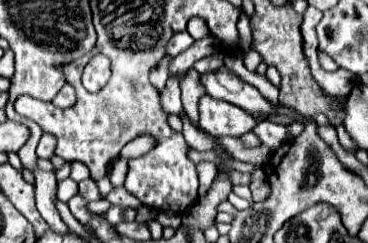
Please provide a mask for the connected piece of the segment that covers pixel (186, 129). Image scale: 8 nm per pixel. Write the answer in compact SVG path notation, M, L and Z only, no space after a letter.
M183 118L183 134L185 134L185 140L189 142L191 148L195 150L213 150L215 148L215 142L213 138L209 138L207 134L199 132L189 118Z

